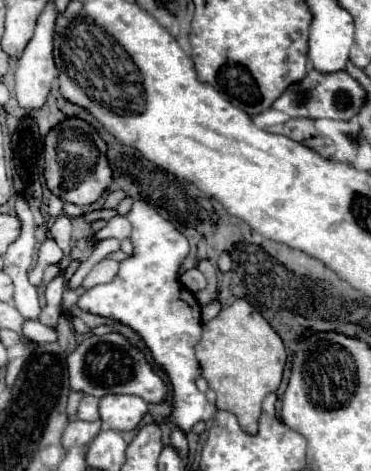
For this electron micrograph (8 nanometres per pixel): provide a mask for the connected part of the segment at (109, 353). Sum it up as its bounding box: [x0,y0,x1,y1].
[68,332,166,402]

